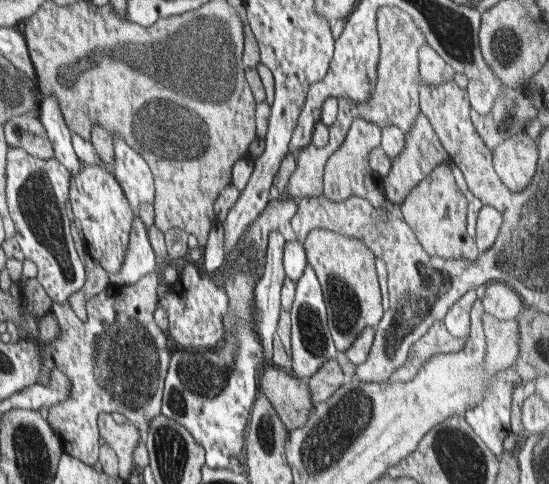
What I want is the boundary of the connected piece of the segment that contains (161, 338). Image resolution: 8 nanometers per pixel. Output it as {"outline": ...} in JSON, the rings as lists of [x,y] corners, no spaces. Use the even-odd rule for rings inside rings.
{"outline":[[[155,272],[148,273],[131,284],[111,282],[107,290],[97,294],[97,297],[93,295],[93,298],[86,303],[85,322],[77,317],[67,302],[54,303],[52,306],[51,311],[57,317],[61,334],[51,344],[40,346],[39,355],[41,355],[43,368],[41,368],[38,383],[48,384],[51,373],[55,369],[59,369],[61,373],[65,373],[65,377],[70,379],[70,397],[50,406],[47,423],[58,437],[64,452],[83,461],[85,465],[95,465],[100,454],[100,433],[97,423],[99,413],[122,413],[139,429],[143,441],[147,437],[151,420],[161,414],[162,390],[167,369],[170,368],[170,351],[167,348],[165,333],[157,327],[154,319],[157,287],[159,283]]]}

